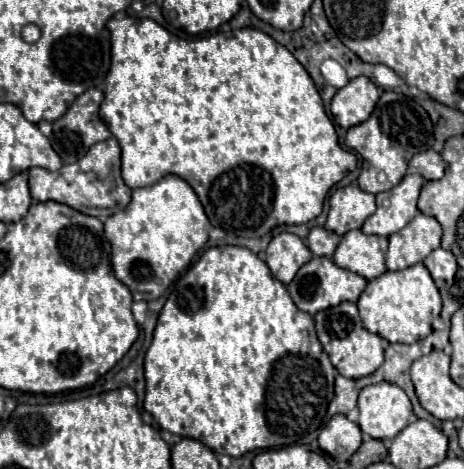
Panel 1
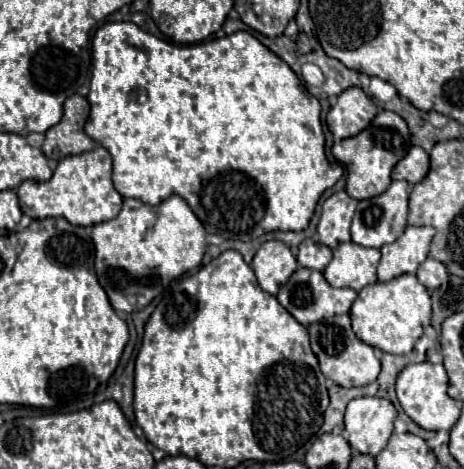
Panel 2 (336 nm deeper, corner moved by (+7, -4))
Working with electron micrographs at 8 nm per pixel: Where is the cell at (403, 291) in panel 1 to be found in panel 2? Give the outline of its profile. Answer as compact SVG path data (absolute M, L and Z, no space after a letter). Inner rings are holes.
M403 274L389 282L365 286L351 306L353 332L365 344L389 354L409 354L413 344L431 322L431 296L415 274Z

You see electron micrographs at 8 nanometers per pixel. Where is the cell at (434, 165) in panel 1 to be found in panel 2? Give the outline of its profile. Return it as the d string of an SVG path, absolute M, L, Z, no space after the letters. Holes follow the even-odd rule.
M411 146L409 152L393 168L391 178L417 184L427 176L427 172L429 172L429 154L421 146Z

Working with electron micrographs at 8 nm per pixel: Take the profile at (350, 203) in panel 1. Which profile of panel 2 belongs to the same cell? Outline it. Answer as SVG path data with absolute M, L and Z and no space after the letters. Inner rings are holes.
M345 190L329 196L323 202L323 214L317 226L319 242L329 248L339 246L341 242L349 242L351 240L349 226L355 208L357 208L357 200L351 198Z

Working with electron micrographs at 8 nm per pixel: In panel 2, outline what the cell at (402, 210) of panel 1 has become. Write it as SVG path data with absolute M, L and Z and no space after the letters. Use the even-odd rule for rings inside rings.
M391 182L391 186L375 196L375 198L367 198L361 200L357 204L357 212L353 216L353 224L351 224L351 240L359 246L367 246L367 248L381 248L385 244L391 244L393 240L397 240L401 236L401 232L407 226L407 200L409 200L409 190L411 184L409 182Z

